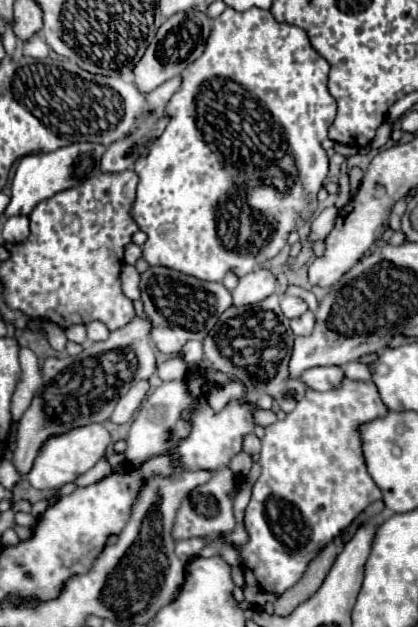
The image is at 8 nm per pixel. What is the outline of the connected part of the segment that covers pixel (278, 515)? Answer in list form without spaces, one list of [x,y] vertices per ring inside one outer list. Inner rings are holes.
[[[344,378],[340,388],[332,388],[328,392],[306,390],[306,396],[290,414],[286,414],[282,422],[266,426],[260,452],[262,472],[252,486],[252,496],[244,510],[248,542],[238,546],[246,580],[244,598],[250,608],[262,608],[266,600],[276,598],[292,588],[302,578],[308,562],[328,542],[332,542],[332,538],[338,536],[368,504],[382,498],[380,488],[366,472],[356,428],[358,424],[366,424],[366,420],[386,416],[386,412],[388,408],[382,404],[382,398],[372,382]]]

